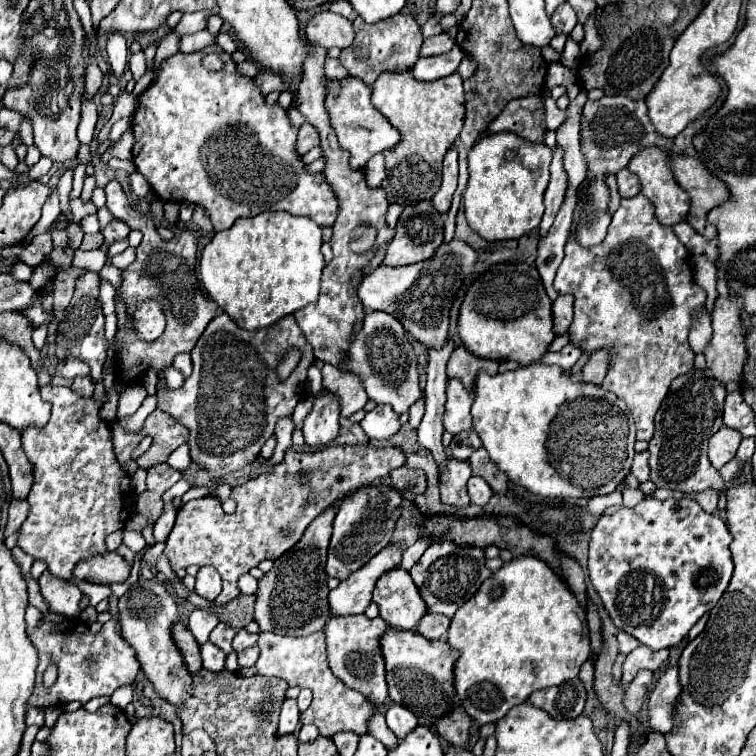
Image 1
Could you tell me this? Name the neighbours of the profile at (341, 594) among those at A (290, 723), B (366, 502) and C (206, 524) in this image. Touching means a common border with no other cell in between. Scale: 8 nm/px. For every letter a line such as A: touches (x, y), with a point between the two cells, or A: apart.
A: apart
B: touches (367, 561)
C: apart

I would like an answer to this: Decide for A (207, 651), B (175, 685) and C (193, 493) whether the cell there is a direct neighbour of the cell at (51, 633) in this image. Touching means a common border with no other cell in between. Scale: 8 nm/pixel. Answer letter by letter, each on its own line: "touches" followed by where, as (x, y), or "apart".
A: apart
B: touches (128, 645)
C: apart

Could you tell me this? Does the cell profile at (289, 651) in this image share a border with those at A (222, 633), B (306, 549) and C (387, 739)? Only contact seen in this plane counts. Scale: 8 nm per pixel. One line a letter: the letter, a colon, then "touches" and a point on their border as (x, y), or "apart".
A: apart
B: touches (291, 635)
C: touches (368, 720)

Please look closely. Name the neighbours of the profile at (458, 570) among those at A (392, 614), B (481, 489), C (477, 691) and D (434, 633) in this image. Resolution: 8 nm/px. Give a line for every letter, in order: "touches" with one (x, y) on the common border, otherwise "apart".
A: touches (418, 590)
B: apart
C: touches (472, 596)
D: touches (439, 614)

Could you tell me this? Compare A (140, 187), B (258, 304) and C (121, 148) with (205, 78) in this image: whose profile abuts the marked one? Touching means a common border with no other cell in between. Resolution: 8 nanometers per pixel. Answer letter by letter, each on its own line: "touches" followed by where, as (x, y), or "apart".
A: touches (144, 177)
B: touches (272, 211)
C: touches (134, 142)

